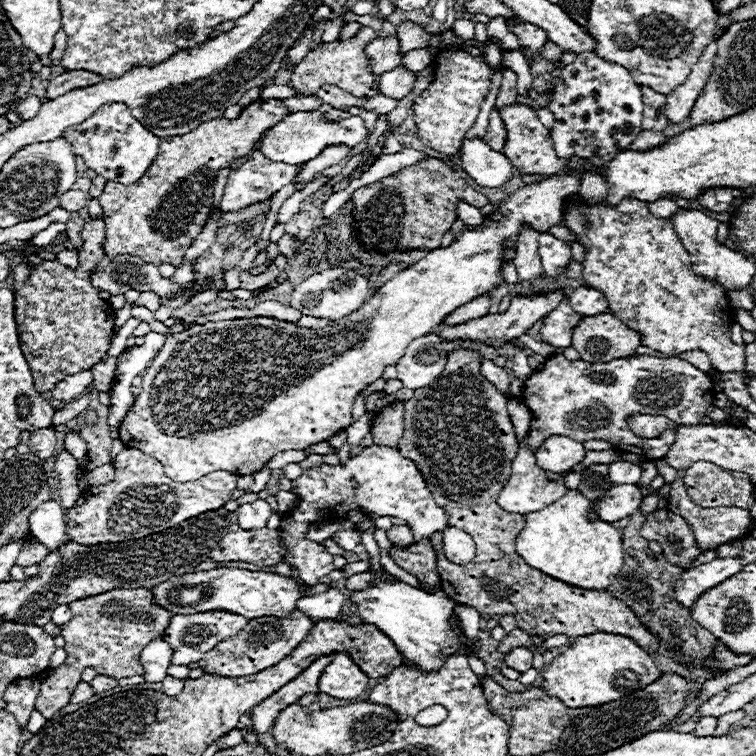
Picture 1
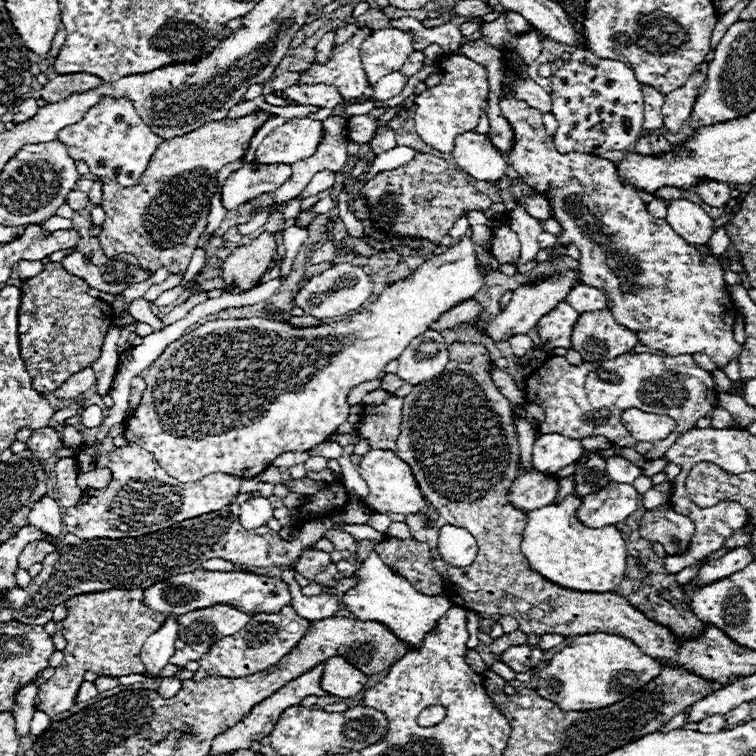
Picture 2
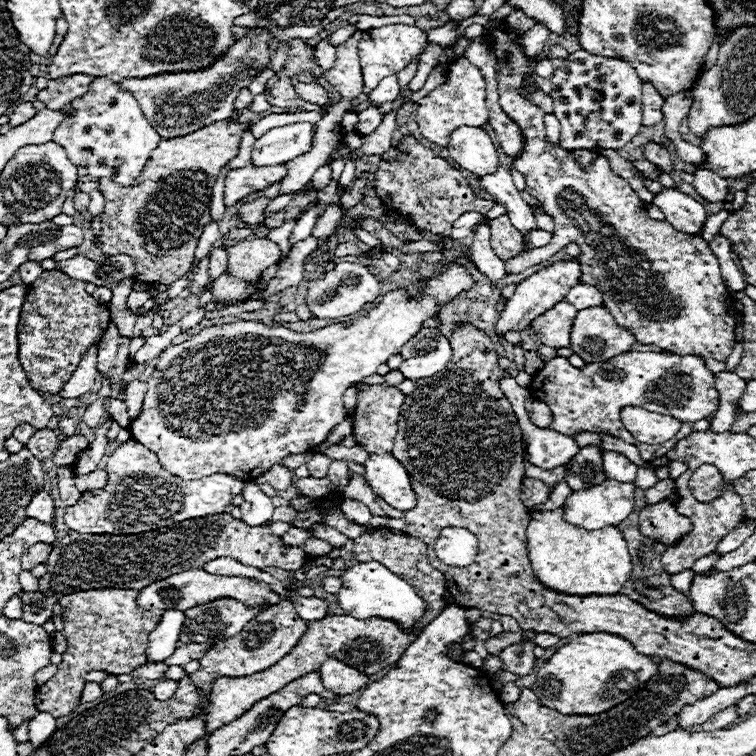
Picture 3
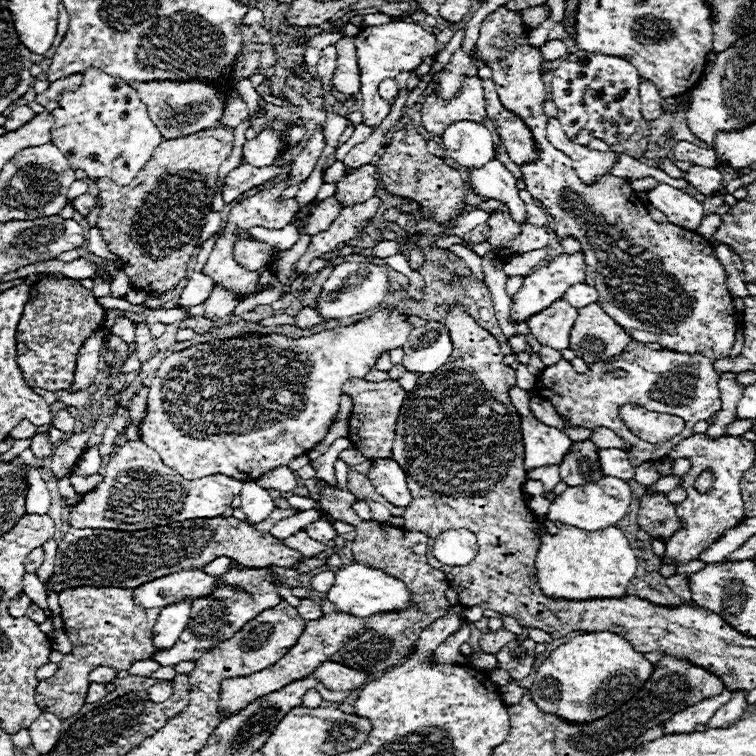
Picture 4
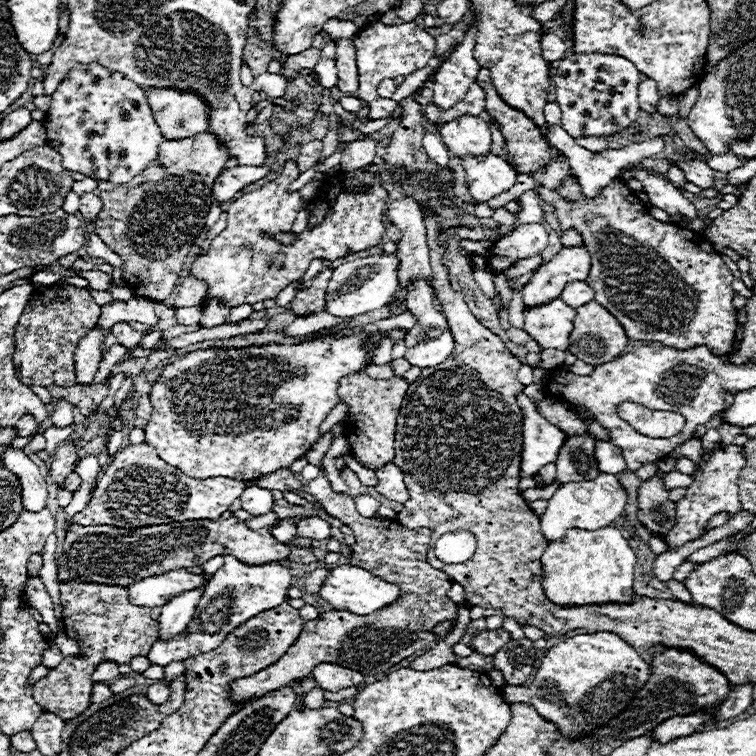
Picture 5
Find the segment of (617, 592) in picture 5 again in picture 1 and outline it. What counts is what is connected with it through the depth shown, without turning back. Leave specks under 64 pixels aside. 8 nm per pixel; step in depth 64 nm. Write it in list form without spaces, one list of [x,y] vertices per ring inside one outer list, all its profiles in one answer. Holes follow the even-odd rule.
[[[568,490],[560,500],[554,504],[526,514],[526,528],[520,532],[520,538],[516,538],[516,552],[536,570],[544,572],[546,576],[566,582],[576,588],[584,590],[606,590],[612,584],[612,578],[618,576],[622,564],[624,564],[624,548],[622,548],[622,536],[618,528],[614,528],[608,522],[588,522],[586,514],[590,510],[590,500],[584,498],[578,490]]]

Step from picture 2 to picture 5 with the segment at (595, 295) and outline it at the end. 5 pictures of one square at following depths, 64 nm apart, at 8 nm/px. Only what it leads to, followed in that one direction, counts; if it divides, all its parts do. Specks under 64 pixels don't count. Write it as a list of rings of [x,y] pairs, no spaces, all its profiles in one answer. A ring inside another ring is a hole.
[[[574,280],[574,282],[568,282],[564,286],[564,290],[560,294],[560,300],[564,300],[568,306],[576,308],[576,306],[582,306],[584,302],[594,300],[594,290],[586,282]]]

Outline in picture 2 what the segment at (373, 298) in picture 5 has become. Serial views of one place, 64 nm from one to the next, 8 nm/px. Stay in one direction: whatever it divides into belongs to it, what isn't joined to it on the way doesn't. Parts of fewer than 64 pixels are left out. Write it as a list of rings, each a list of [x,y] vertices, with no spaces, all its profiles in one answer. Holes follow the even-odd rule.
[[[348,262],[336,264],[304,284],[304,288],[296,296],[296,306],[300,306],[306,314],[316,318],[336,318],[344,314],[354,314],[364,302],[370,300],[372,290],[374,290],[374,282],[360,266]]]

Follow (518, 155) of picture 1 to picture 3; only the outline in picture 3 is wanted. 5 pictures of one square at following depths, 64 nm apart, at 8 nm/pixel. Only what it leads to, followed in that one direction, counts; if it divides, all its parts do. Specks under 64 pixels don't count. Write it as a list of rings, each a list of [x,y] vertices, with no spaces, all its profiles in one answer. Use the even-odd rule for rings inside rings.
[[[506,18],[490,20],[484,26],[484,34],[482,34],[484,44],[496,56],[496,80],[498,80],[500,106],[504,108],[504,112],[510,114],[510,118],[516,118],[524,134],[528,134],[528,146],[524,148],[524,154],[520,154],[520,158],[512,162],[512,166],[526,178],[526,192],[532,194],[542,204],[542,210],[548,216],[552,216],[554,236],[546,248],[528,250],[504,262],[506,274],[520,274],[530,266],[536,266],[548,260],[558,250],[562,250],[568,242],[576,242],[580,246],[582,282],[590,286],[600,286],[602,300],[604,300],[602,306],[614,316],[616,324],[632,332],[640,344],[654,344],[666,352],[674,352],[682,356],[694,354],[694,356],[726,362],[726,358],[730,356],[736,344],[736,336],[734,336],[736,306],[734,306],[732,294],[724,284],[724,278],[720,274],[720,264],[714,252],[710,250],[708,242],[700,236],[690,236],[676,230],[666,220],[664,222],[652,220],[648,216],[646,204],[638,198],[638,194],[630,188],[630,184],[624,178],[612,174],[610,164],[604,156],[600,156],[586,172],[582,172],[570,152],[564,152],[562,148],[556,148],[554,144],[548,142],[544,134],[544,112],[524,96],[524,84],[536,86],[532,76],[536,68],[536,58],[524,54],[522,46],[518,44],[518,38],[520,36],[514,30],[506,28]]]

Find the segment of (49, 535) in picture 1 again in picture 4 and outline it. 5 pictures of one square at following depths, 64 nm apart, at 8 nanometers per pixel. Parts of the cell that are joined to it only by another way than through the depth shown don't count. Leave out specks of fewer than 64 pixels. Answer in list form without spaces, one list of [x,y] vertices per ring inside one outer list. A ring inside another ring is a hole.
[[[24,466],[26,470],[26,482],[28,482],[28,492],[26,492],[26,512],[28,514],[44,514],[48,512],[50,506],[50,494],[46,490],[44,480],[40,478],[36,468]]]

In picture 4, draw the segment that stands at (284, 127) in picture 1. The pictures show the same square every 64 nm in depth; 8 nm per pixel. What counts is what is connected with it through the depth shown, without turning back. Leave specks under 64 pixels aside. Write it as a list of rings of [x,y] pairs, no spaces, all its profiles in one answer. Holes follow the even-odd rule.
[[[390,22],[382,26],[368,26],[362,28],[360,34],[354,38],[358,50],[358,68],[360,68],[360,94],[364,96],[364,104],[360,112],[364,114],[364,124],[380,124],[390,114],[390,102],[376,94],[380,78],[394,78],[402,72],[416,70],[424,58],[434,56],[438,52],[438,44],[434,34],[426,32],[422,26],[414,22]],[[288,128],[284,131],[268,129],[254,140],[246,140],[242,146],[242,160],[252,166],[270,166],[275,158],[296,147],[296,142],[306,134],[304,128]]]

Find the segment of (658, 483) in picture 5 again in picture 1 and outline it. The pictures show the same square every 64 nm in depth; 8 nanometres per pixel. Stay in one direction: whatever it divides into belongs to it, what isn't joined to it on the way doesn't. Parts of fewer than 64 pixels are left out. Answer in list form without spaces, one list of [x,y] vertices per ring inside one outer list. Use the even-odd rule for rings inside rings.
[[[658,508],[648,514],[640,534],[646,540],[660,542],[664,558],[680,568],[686,568],[702,554],[694,544],[694,532],[690,524],[682,516],[672,514],[668,508]]]

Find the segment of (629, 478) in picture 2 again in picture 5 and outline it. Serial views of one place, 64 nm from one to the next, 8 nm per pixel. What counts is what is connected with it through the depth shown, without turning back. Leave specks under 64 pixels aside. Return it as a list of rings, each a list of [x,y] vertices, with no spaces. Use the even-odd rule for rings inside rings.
[[[596,440],[594,454],[596,454],[596,462],[598,462],[598,470],[600,472],[618,474],[618,472],[622,472],[626,468],[626,462],[624,462],[620,450],[614,444],[610,444],[610,442]]]

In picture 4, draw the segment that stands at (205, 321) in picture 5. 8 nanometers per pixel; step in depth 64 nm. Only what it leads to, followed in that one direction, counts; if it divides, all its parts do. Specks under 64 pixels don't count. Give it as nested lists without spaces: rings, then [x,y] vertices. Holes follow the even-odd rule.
[[[214,286],[210,298],[206,300],[206,308],[204,308],[204,318],[212,320],[212,322],[218,322],[222,318],[226,318],[228,314],[232,314],[232,310],[236,308],[236,304],[240,302],[240,296],[234,296],[234,294],[228,294],[224,288],[220,286]]]

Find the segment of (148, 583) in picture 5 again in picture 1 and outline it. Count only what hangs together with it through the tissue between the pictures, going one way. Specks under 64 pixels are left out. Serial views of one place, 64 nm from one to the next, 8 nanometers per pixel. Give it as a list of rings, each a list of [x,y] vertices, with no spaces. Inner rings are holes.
[[[214,568],[208,572],[180,574],[152,588],[158,606],[164,606],[172,614],[194,614],[204,610],[228,610],[232,614],[244,614],[248,620],[260,616],[286,618],[296,610],[296,602],[306,596],[306,586],[298,586],[296,578],[270,574],[270,572],[250,572],[240,568]]]

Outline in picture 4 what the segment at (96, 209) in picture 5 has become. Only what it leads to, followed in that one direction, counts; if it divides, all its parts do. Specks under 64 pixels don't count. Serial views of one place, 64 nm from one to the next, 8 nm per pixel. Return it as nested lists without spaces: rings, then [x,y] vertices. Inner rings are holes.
[[[82,194],[74,200],[74,206],[76,210],[86,218],[94,208],[96,208],[96,196],[94,194]]]

